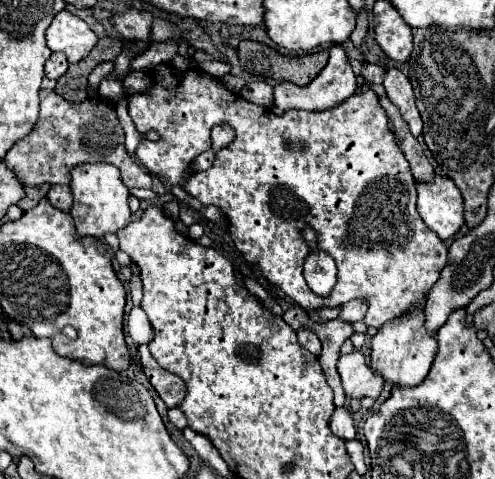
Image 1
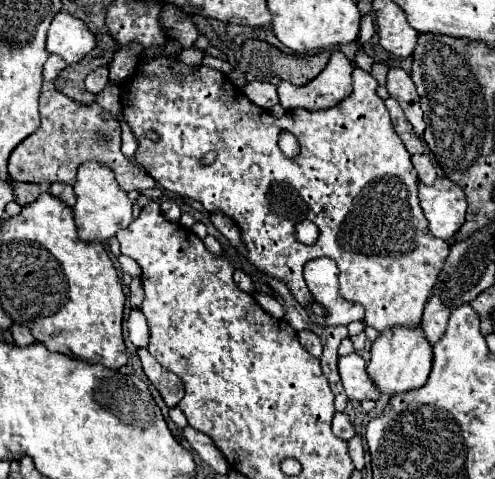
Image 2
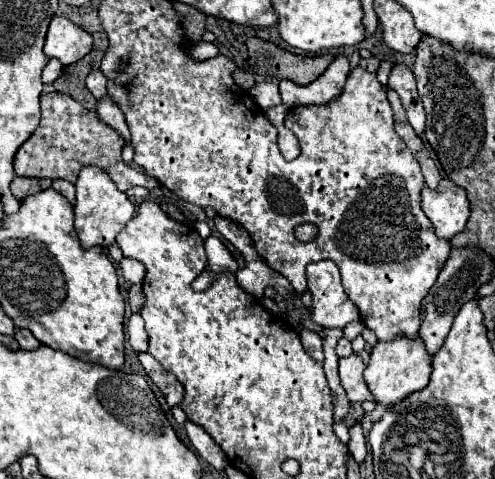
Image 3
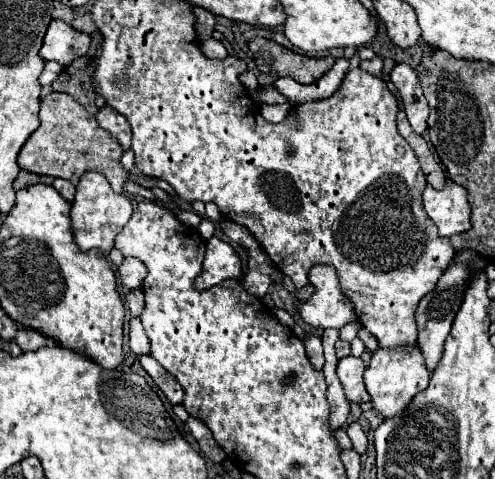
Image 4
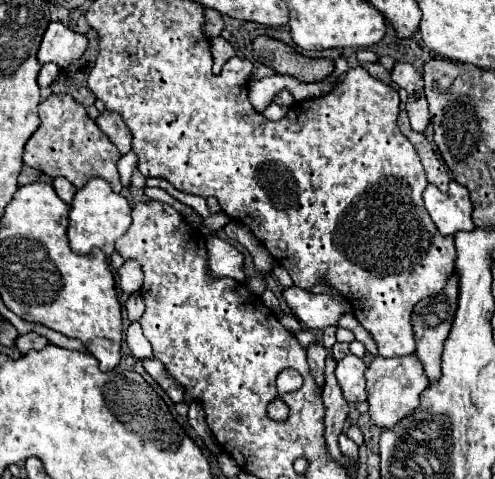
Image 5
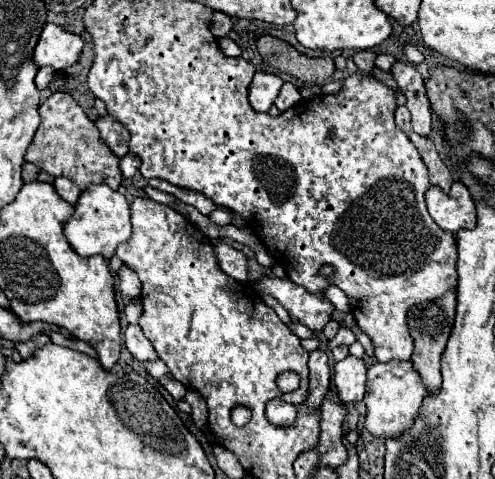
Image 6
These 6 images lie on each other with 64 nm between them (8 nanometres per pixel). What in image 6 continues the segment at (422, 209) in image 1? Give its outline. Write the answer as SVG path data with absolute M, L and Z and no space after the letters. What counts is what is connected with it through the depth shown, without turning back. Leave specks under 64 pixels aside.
M454 182L448 194L442 188L430 186L424 196L430 216L442 230L456 234L460 228L472 230L476 226L476 206L462 182Z

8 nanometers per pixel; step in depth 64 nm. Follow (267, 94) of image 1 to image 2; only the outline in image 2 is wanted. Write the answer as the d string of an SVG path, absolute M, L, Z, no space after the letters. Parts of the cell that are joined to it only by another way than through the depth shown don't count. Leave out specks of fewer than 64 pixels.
M248 82L244 86L244 94L264 110L270 110L272 106L278 104L276 86L268 84L268 82Z

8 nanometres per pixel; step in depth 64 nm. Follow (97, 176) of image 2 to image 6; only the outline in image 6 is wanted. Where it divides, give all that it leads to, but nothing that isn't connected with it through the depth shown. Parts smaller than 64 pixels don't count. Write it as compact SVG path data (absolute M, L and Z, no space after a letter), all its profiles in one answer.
M92 184L80 194L74 214L64 226L64 234L80 256L102 254L106 260L110 260L116 246L130 238L130 204L120 192L108 188L108 184Z

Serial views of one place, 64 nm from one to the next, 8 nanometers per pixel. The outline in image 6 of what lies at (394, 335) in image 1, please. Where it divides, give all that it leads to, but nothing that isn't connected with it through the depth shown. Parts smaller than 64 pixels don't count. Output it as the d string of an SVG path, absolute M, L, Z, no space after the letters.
M392 360L392 362L376 362L368 368L368 382L366 382L366 428L386 440L386 438L396 438L400 436L402 430L410 428L416 412L422 406L422 398L426 396L424 382L420 376L416 376L416 370L412 368L410 360Z

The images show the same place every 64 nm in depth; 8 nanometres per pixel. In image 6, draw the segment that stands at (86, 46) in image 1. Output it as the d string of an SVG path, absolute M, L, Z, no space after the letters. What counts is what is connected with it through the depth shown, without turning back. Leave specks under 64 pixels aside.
M46 24L34 50L34 62L38 66L50 64L56 70L64 70L80 58L82 48L84 48L82 36L66 32L56 24Z

